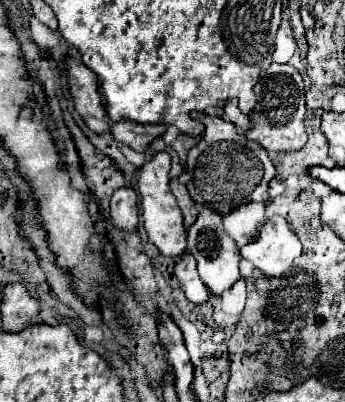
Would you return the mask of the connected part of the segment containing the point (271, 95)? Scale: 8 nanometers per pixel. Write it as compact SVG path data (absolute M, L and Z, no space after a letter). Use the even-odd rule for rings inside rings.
M272 63L268 69L260 73L260 83L254 85L254 95L256 95L256 107L248 115L244 115L238 109L236 99L230 99L224 107L224 115L228 121L236 125L242 133L246 131L246 137L252 141L258 141L266 151L298 151L306 143L306 131L304 131L304 83L292 65L280 65ZM252 123L252 129L248 129Z

